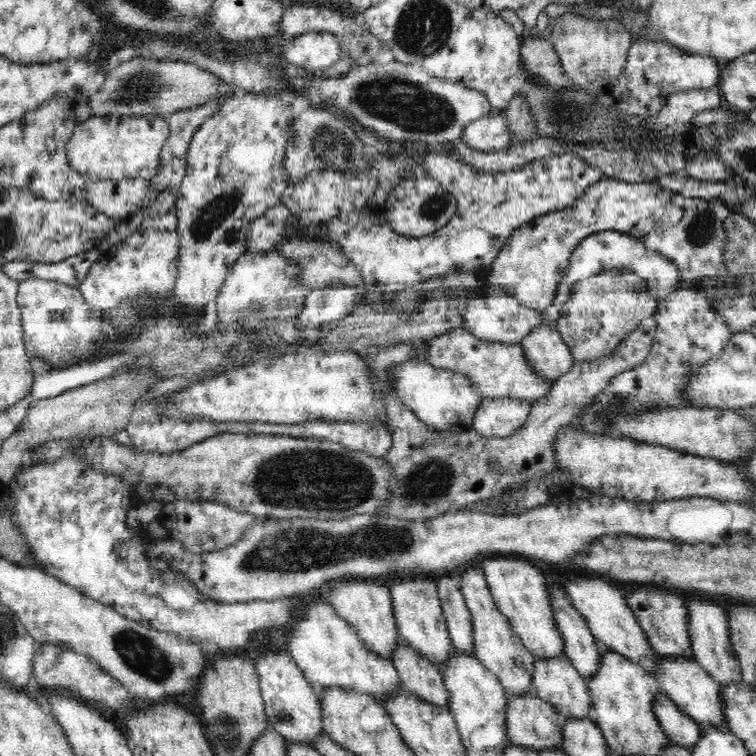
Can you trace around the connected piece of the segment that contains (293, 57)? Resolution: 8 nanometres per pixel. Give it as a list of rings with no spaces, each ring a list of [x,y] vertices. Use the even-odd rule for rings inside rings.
[[[307,32],[290,39],[282,48],[284,63],[296,64],[314,74],[341,59],[339,39],[331,32]]]

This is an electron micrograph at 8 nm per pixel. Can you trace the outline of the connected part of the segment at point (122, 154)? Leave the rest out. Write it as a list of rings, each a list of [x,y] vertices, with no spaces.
[[[90,116],[75,125],[67,144],[69,165],[92,180],[122,180],[156,176],[162,147],[168,140],[167,119],[155,117]]]

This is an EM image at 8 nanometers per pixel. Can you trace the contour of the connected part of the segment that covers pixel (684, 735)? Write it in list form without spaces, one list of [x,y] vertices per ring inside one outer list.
[[[660,692],[655,697],[653,712],[672,743],[692,750],[702,734],[698,723],[684,715],[666,694]]]

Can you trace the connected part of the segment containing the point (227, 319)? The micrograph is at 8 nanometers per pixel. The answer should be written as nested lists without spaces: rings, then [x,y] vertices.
[[[246,251],[231,268],[216,301],[218,328],[243,326],[245,330],[258,330],[268,322],[294,320],[305,307],[310,289],[300,281],[300,268],[280,252],[252,253]]]

